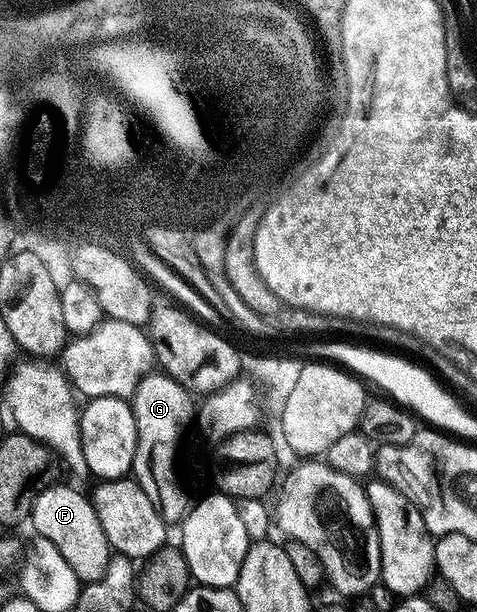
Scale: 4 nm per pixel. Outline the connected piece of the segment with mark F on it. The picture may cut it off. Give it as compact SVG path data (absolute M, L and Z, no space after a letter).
M53 483L38 494L32 505L30 525L37 529L35 532L39 536L54 543L79 581L87 583L102 579L114 556L114 550L106 539L106 531L102 531L102 523L98 523L91 500L83 497L78 490L60 484Z

